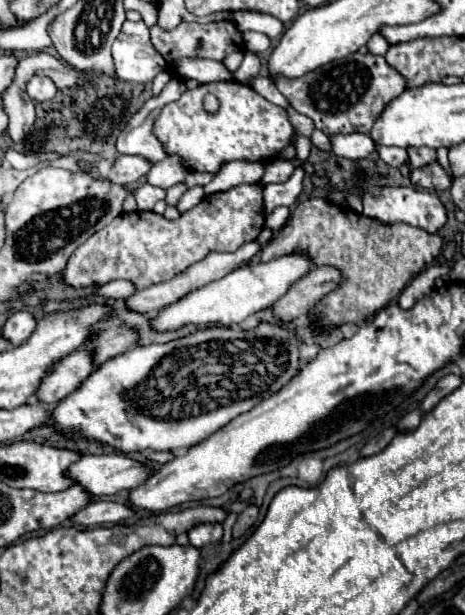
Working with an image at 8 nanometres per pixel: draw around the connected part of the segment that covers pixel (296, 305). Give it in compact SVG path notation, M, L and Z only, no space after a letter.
M331 266L313 268L301 280L293 282L291 288L271 306L271 310L281 322L291 322L299 316L309 314L315 302L319 302L325 294L335 290L339 282L341 282L339 270Z

